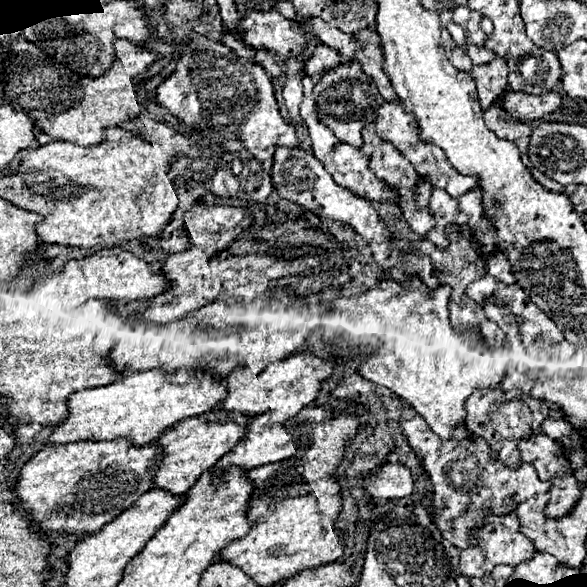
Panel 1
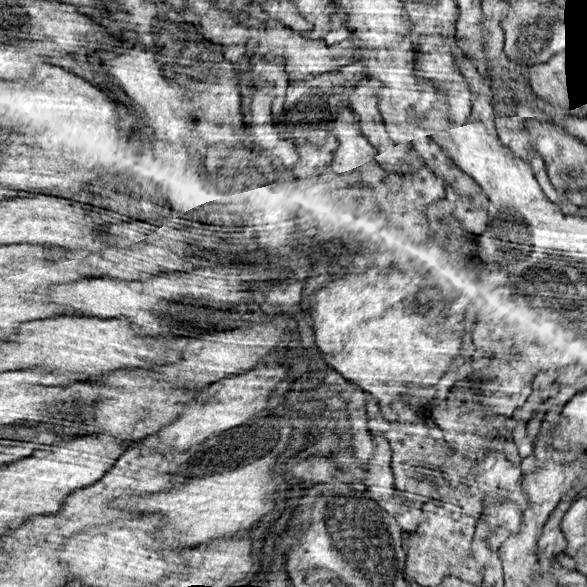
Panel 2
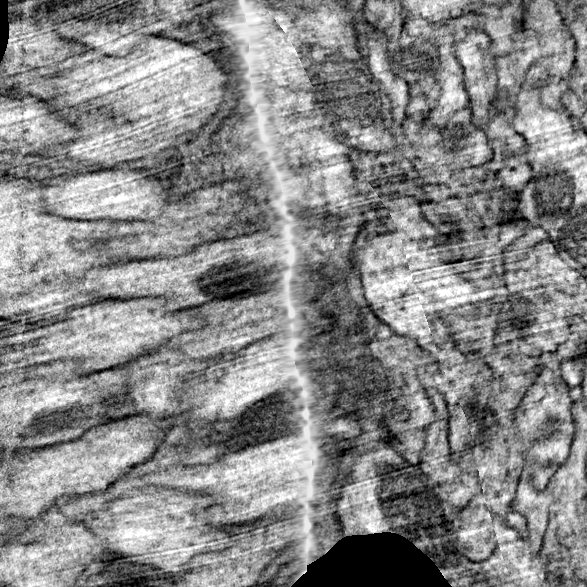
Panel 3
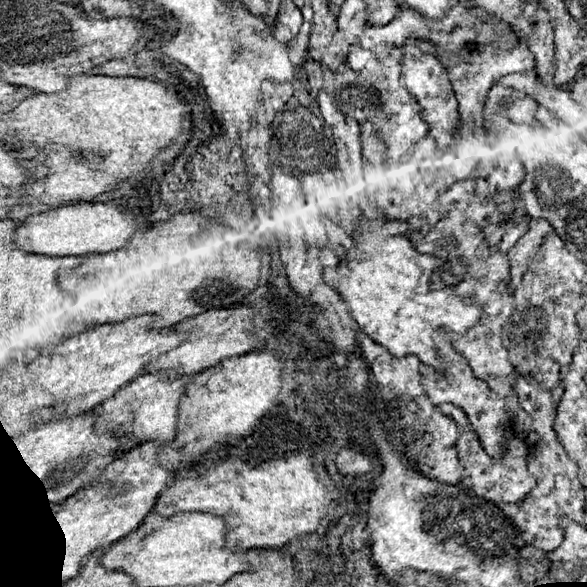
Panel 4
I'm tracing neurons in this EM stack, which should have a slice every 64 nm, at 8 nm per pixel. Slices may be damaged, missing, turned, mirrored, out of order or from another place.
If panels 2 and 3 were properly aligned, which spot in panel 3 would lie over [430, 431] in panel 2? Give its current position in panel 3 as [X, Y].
[479, 370]

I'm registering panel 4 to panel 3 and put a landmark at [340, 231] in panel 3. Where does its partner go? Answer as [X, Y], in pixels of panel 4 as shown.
[322, 262]

